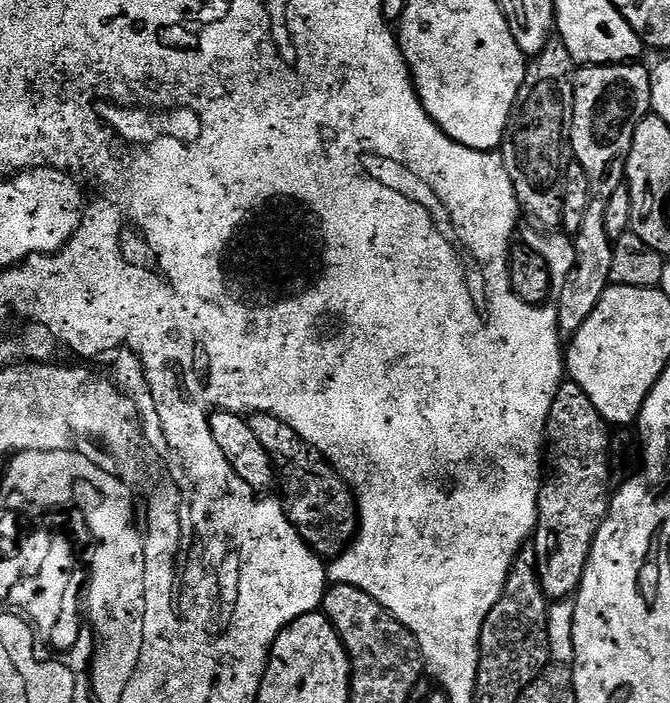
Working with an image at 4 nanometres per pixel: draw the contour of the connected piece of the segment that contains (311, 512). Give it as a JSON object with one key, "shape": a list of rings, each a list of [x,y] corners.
{"shape":[[[256,414],[250,423],[258,442],[272,459],[278,480],[288,489],[282,497],[286,505],[288,520],[296,532],[322,558],[340,556],[357,534],[357,497],[347,480],[293,430],[277,416]]]}

